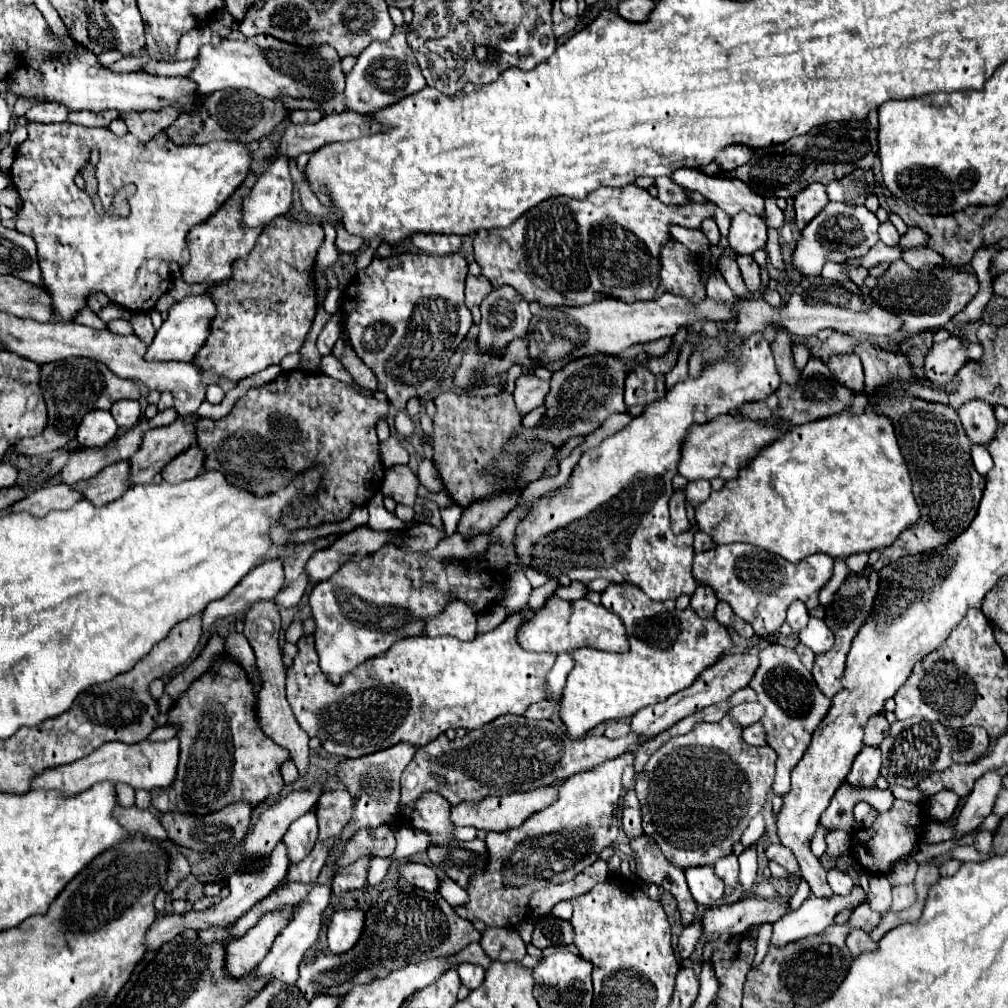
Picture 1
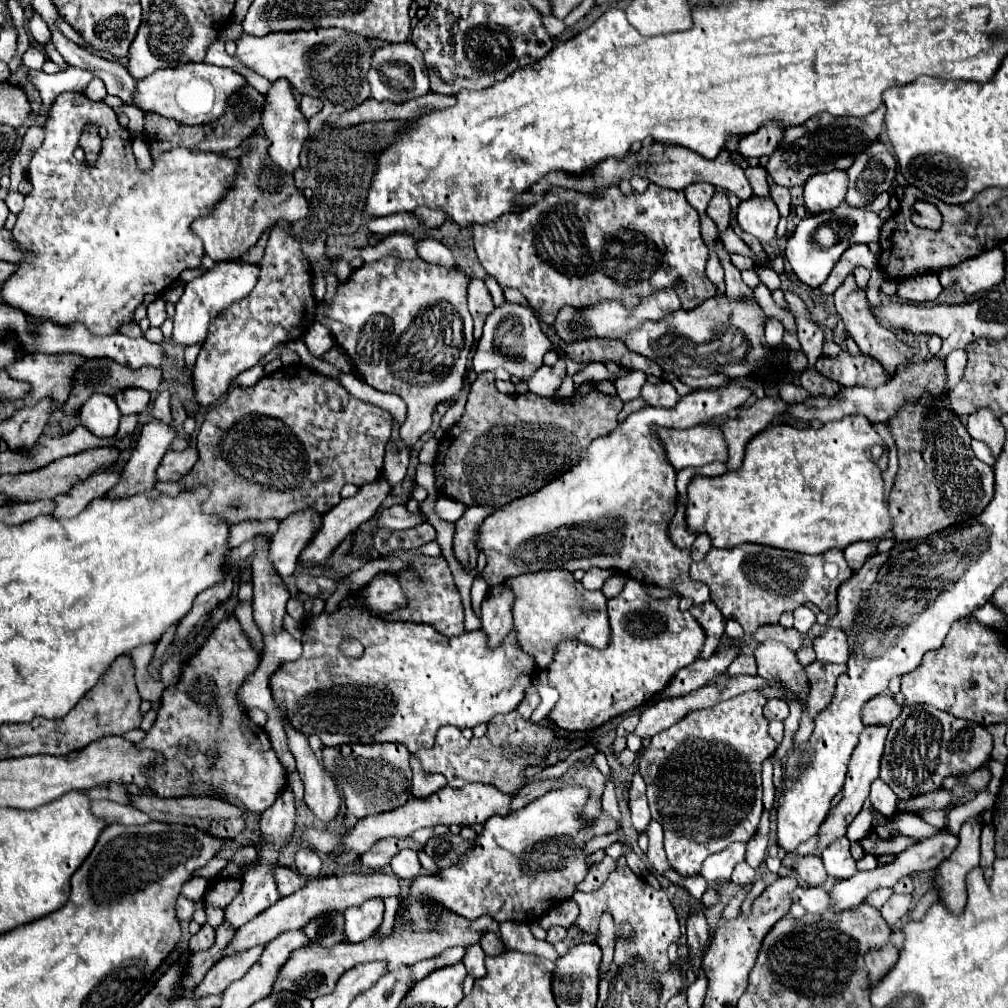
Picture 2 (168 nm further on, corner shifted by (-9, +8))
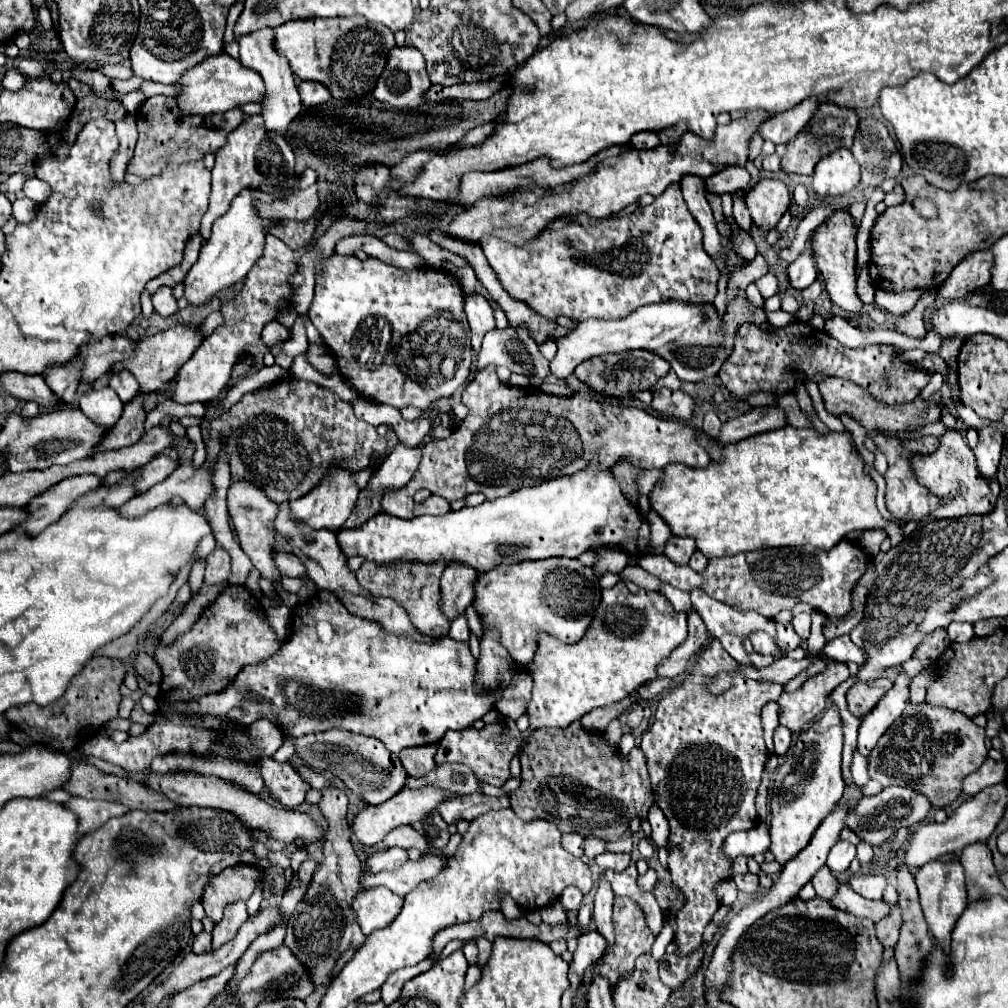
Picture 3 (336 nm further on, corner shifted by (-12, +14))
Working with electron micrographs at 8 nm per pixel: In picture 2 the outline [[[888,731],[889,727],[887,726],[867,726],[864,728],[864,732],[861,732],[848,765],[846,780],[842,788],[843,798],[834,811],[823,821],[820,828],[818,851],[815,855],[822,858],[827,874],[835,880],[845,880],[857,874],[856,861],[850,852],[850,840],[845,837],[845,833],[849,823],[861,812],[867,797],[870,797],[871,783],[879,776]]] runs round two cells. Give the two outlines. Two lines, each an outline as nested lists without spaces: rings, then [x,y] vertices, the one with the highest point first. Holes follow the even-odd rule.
[[[867,726],[864,728],[864,732],[861,732],[860,739],[858,740],[858,744],[853,751],[848,765],[846,780],[842,788],[843,798],[841,798],[834,811],[823,821],[823,825],[820,828],[820,838],[818,851],[815,853],[816,856],[821,857],[825,847],[828,847],[831,842],[845,835],[849,823],[861,812],[861,808],[863,808],[864,805],[863,803],[867,800],[867,797],[870,797],[871,783],[878,778],[880,773],[881,759],[884,754],[888,731],[889,727],[887,726]]]
[[[845,835],[825,847],[821,858],[827,874],[835,880],[845,880],[857,874],[856,861],[850,852],[850,840]]]

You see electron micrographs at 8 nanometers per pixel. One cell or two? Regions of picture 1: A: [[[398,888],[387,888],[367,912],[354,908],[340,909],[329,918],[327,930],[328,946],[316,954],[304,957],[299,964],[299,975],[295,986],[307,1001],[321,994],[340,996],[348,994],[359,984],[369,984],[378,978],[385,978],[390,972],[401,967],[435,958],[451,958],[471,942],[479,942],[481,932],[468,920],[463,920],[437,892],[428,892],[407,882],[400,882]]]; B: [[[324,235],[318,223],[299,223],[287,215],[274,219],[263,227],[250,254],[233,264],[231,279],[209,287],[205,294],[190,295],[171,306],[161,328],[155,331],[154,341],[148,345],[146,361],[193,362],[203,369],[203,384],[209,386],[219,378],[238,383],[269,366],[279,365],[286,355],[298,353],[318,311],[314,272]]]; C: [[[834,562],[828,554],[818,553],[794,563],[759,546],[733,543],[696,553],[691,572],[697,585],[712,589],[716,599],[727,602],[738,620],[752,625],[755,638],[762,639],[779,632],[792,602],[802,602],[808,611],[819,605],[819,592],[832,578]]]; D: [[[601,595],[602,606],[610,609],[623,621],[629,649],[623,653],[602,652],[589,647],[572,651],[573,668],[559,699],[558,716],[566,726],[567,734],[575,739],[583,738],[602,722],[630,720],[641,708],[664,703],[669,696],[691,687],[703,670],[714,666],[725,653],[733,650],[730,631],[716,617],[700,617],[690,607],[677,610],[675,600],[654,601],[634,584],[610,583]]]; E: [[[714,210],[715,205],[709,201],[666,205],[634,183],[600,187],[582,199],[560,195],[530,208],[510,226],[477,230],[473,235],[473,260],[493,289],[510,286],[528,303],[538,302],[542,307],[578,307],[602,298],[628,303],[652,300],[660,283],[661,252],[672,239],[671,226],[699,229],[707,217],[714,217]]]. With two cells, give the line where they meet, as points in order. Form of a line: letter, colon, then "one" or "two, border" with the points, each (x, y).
A: two, border (365, 912), (364, 926), (360, 937), (351, 949), (339, 954), (334, 953), (327, 947)
B: two, border (208, 293), (216, 308), (216, 312), (209, 322), (207, 338), (195, 354), (193, 361)
C: one
D: one
E: one

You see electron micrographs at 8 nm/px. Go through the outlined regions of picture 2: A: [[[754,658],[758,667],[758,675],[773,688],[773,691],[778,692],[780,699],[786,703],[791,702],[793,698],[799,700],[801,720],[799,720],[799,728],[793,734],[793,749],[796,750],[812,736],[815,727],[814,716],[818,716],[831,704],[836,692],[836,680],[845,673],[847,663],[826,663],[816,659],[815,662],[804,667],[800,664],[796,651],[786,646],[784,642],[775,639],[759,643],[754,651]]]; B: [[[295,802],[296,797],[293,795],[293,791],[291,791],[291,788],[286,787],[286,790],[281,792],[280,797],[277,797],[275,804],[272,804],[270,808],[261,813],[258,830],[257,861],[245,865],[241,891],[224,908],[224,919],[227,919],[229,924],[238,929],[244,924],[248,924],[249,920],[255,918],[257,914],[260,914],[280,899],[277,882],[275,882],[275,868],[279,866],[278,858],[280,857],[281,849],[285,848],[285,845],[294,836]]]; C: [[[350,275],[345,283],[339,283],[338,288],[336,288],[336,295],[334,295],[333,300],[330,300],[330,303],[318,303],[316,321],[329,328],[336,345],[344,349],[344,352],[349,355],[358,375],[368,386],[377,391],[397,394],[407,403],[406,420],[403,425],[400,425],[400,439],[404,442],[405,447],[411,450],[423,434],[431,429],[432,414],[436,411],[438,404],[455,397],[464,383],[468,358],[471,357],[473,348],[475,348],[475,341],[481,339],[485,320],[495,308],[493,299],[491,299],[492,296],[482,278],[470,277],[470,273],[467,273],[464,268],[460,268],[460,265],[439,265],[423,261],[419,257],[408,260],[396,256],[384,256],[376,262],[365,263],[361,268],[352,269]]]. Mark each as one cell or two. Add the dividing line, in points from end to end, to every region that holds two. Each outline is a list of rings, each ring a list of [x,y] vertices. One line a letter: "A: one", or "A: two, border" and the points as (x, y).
A: two, border (806, 667), (808, 680), (811, 683), (807, 698), (807, 711), (813, 717)
B: one
C: two, border (471, 277), (467, 287), (467, 308), (473, 320), (472, 334), (475, 340)

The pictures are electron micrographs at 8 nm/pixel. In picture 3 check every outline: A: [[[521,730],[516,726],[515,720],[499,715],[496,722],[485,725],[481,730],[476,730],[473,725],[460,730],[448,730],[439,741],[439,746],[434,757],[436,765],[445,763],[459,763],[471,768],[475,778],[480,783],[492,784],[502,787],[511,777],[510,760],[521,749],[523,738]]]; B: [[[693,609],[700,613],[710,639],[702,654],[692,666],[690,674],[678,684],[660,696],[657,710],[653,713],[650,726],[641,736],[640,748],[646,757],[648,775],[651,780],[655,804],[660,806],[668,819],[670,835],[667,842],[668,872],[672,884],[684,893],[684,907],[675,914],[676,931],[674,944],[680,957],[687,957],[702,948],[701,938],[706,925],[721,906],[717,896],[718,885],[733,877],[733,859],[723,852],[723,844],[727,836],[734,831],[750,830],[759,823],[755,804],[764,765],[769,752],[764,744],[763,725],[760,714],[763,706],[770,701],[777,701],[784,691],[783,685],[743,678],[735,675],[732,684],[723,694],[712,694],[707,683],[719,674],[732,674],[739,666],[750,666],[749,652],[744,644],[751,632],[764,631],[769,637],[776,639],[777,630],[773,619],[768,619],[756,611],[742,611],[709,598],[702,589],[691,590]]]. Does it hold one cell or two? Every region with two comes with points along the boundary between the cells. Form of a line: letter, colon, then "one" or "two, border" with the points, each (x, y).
A: one
B: two, border (710, 637), (715, 637), (721, 646), (741, 664)

